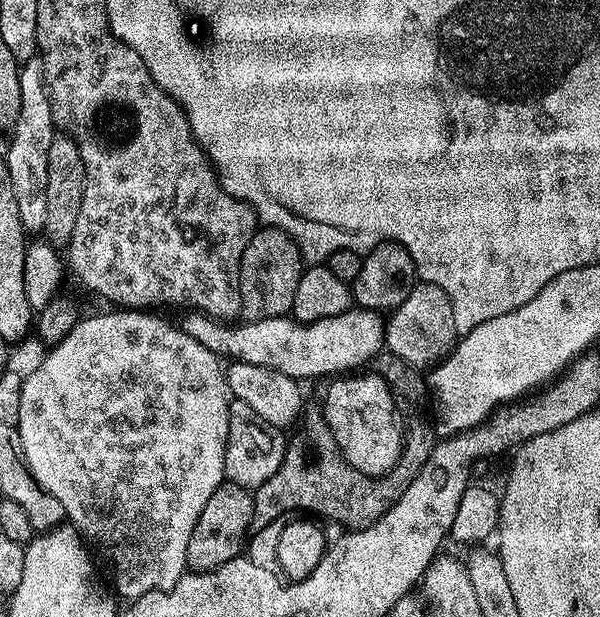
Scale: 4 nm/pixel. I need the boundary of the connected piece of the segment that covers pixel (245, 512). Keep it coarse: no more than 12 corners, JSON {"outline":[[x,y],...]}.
{"outline":[[226,480],[212,492],[186,565],[205,572],[243,553],[251,491]]}

